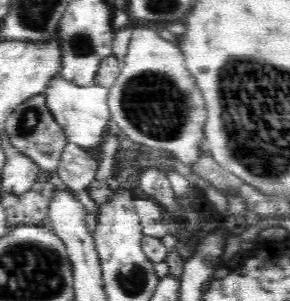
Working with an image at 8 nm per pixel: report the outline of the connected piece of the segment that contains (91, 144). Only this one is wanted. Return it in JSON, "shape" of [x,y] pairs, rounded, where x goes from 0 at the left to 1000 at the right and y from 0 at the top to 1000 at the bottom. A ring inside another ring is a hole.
{"shape":[[[203,259],[179,286],[155,299],[162,309],[166,359],[231,442],[231,465],[269,478],[279,492],[328,508],[362,478],[369,429],[366,412],[379,389],[372,352],[372,312],[379,292],[324,279],[307,289],[259,289],[245,276],[224,276]]]}

